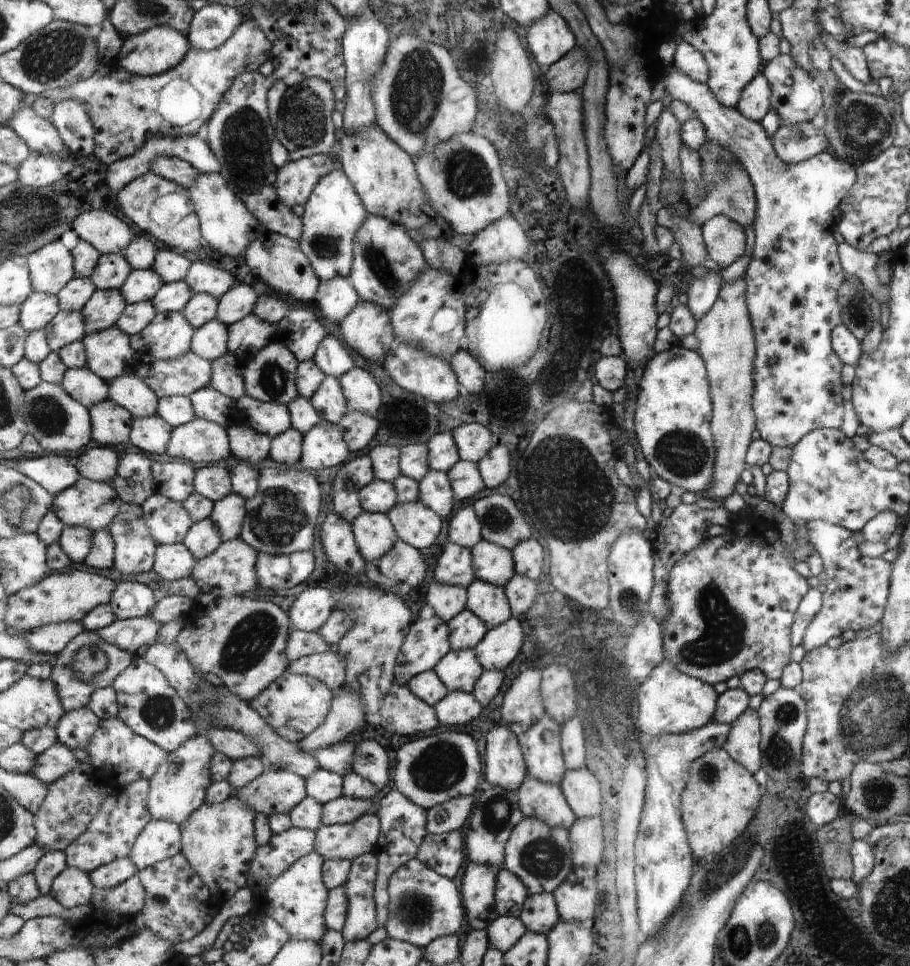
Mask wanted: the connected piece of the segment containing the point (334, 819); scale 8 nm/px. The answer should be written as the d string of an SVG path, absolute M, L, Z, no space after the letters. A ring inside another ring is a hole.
M340 796L336 800L325 802L322 807L321 824L350 824L368 814L372 800L354 800Z

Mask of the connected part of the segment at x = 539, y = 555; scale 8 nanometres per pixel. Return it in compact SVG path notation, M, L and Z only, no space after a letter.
M530 538L518 543L511 551L516 565L516 574L537 582L542 576L542 566L544 566L544 550L540 543Z

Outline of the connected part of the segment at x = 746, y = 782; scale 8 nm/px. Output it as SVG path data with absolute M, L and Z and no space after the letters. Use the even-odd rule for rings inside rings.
M716 749L708 751L700 759L694 760L690 765L687 774L688 783L681 794L681 814L685 823L686 832L689 832L690 848L694 849L694 856L698 856L701 862L709 859L711 856L725 850L746 830L746 827L752 824L754 816L757 815L760 807L760 788L752 774L732 760L726 750Z

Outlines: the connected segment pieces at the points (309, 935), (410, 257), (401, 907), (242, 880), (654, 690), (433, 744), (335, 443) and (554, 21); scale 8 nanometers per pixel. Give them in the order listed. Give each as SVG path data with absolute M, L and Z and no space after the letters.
M312 851L302 856L286 872L283 872L258 898L257 906L264 914L273 918L279 924L279 932L289 940L310 940L320 943L328 929L325 921L326 904L329 889L322 882L321 868L325 858L321 853Z
M366 215L365 223L358 228L353 246L353 271L349 279L358 296L366 302L378 304L384 310L392 310L398 296L404 296L406 290L418 280L420 272L426 272L428 262L424 250L404 228L390 218Z
M417 858L409 860L392 873L387 891L388 920L384 928L390 938L406 941L424 949L434 939L457 936L458 930L462 928L464 908L456 884L452 879L440 876L433 868L428 868Z
M235 794L226 802L206 802L196 814L182 824L184 856L190 860L194 870L206 878L211 890L222 890L227 900L238 890L247 887L250 860L254 858L257 844L254 836L255 813Z
M664 657L652 672L650 678L638 683L638 716L637 722L648 738L660 734L682 734L697 731L706 724L712 723L716 710L718 694L713 685L680 672L671 660Z
M450 730L430 736L418 736L416 740L406 742L396 752L392 780L397 791L407 796L414 804L428 810L464 794L474 794L480 784L480 772L482 762L472 736Z
M321 420L317 427L304 435L300 466L307 470L321 470L338 466L350 454L344 431L337 424Z
M550 9L546 16L530 24L527 34L529 52L544 70L548 70L558 60L564 59L573 50L576 39L570 34L568 22Z

